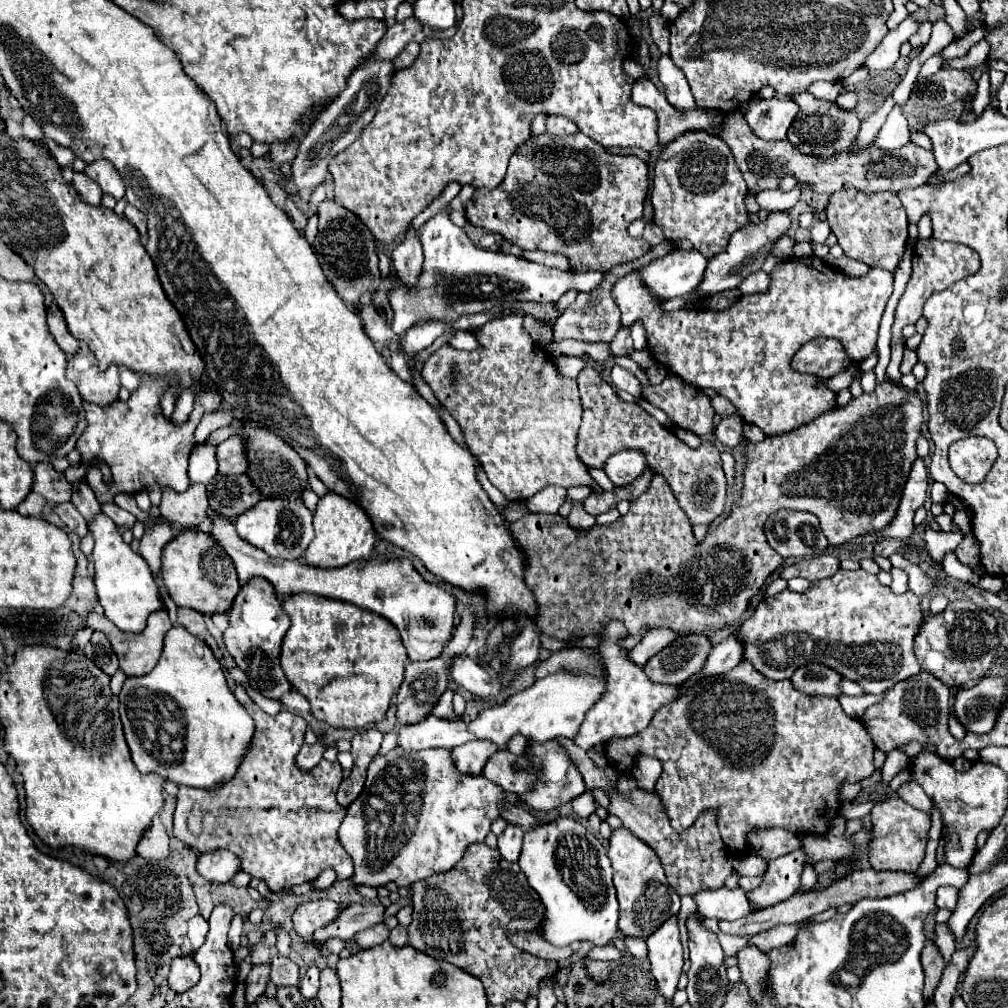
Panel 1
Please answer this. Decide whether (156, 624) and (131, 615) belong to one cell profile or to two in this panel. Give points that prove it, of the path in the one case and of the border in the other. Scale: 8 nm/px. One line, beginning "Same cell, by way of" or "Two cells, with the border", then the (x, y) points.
Two cells, with the border (104, 615), (119, 629), (138, 633), (146, 627), (149, 615), (158, 611), (163, 604)

